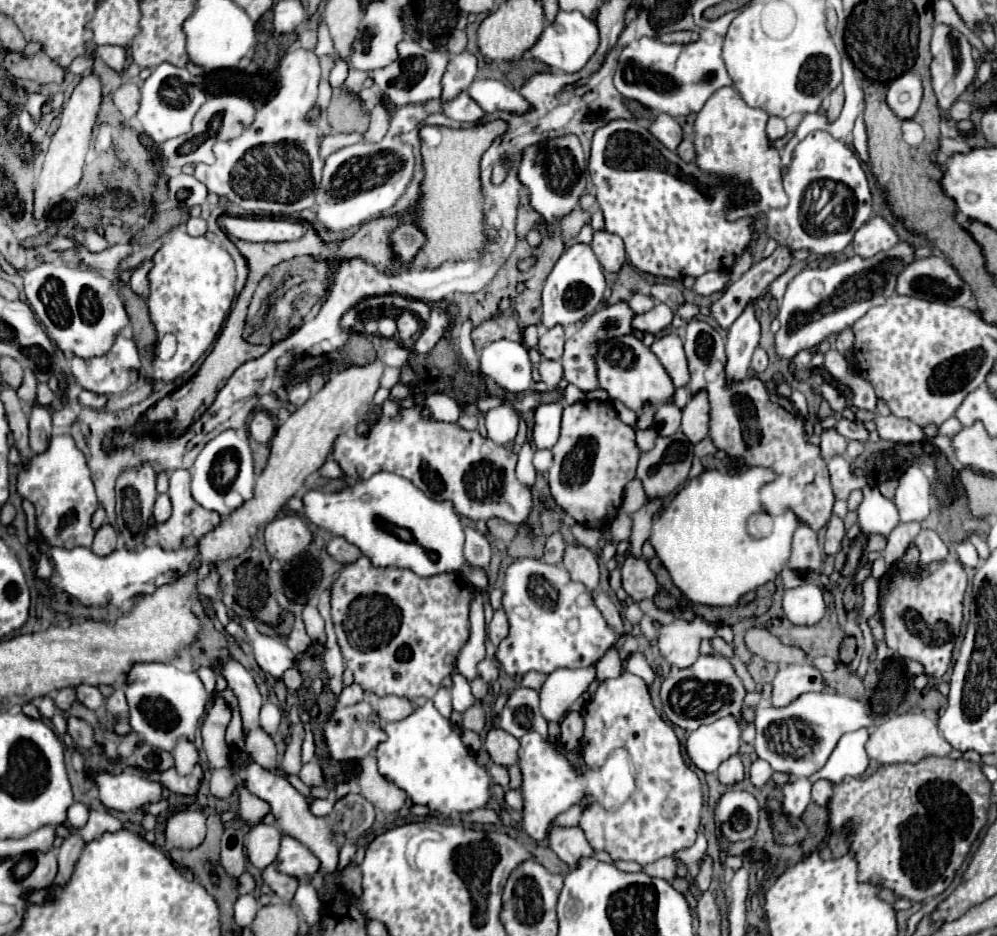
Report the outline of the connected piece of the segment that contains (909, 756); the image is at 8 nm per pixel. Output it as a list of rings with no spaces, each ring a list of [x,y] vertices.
[[[903,713],[897,715],[889,721],[885,721],[883,725],[875,727],[865,743],[865,751],[869,755],[869,759],[879,761],[881,765],[885,763],[917,763],[929,755],[949,755],[951,745],[943,739],[943,735],[937,729],[937,723],[929,717],[925,717],[923,713]]]

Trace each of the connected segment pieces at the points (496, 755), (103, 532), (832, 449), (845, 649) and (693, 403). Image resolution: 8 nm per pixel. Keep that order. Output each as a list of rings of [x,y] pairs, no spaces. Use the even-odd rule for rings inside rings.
[[[493,727],[487,733],[485,747],[487,747],[493,763],[499,763],[499,765],[505,765],[505,767],[511,767],[511,765],[517,763],[519,739],[513,737],[511,733],[503,731],[501,727]]]
[[[101,525],[101,529],[97,531],[95,535],[95,541],[93,541],[93,547],[91,551],[95,555],[109,555],[115,551],[115,541],[117,541],[117,533],[111,525]]]
[[[835,429],[823,431],[821,435],[821,457],[829,461],[835,455],[843,455],[847,451],[847,439],[843,439]]]
[[[845,637],[843,643],[841,643],[841,647],[839,647],[839,661],[843,665],[849,665],[853,661],[853,657],[855,657],[855,651],[857,651],[855,637]]]
[[[705,391],[691,397],[689,403],[685,405],[681,431],[687,435],[687,439],[693,445],[697,445],[699,441],[703,441],[707,437],[707,433],[709,433],[709,401],[707,401]]]

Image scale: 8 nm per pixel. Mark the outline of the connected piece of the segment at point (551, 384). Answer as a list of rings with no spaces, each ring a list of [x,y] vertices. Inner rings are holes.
[[[541,359],[537,365],[539,373],[541,373],[541,381],[547,385],[549,391],[557,389],[561,377],[563,377],[563,367],[559,361],[549,361],[549,359]]]

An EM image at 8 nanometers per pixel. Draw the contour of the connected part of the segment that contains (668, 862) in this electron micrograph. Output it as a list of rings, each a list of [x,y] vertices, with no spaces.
[[[663,857],[655,863],[643,865],[643,871],[651,877],[661,877],[667,881],[673,881],[675,877],[687,877],[689,875],[687,865],[679,857]]]

